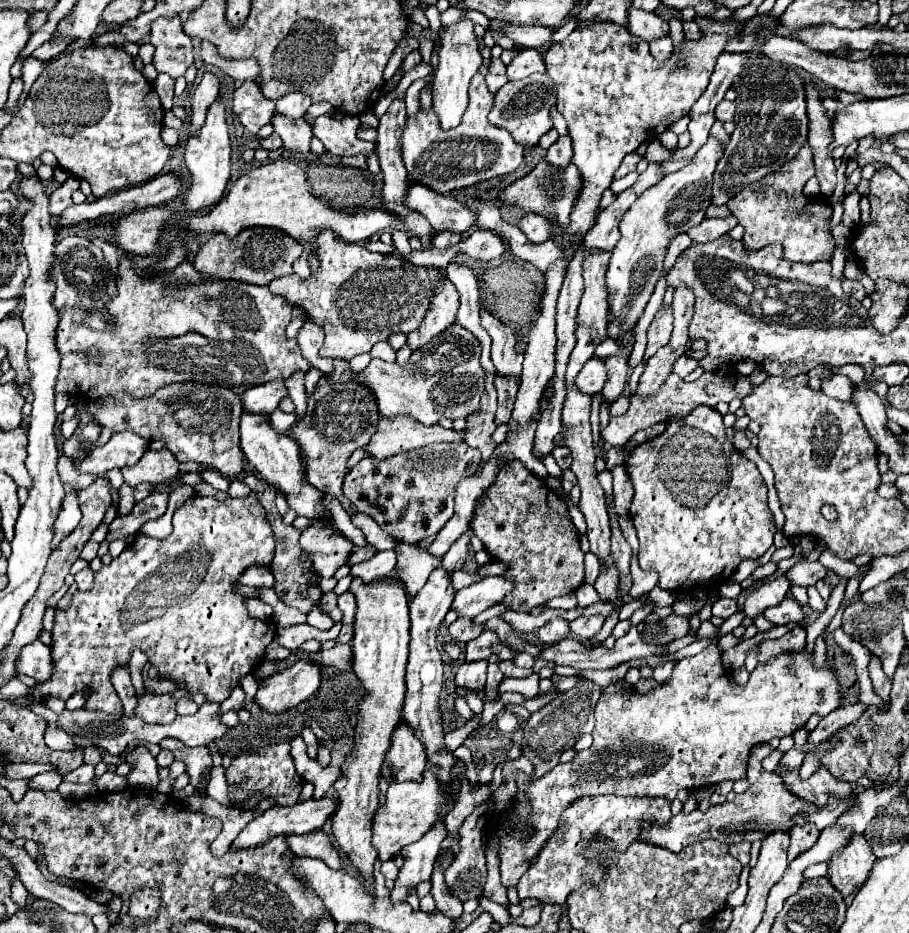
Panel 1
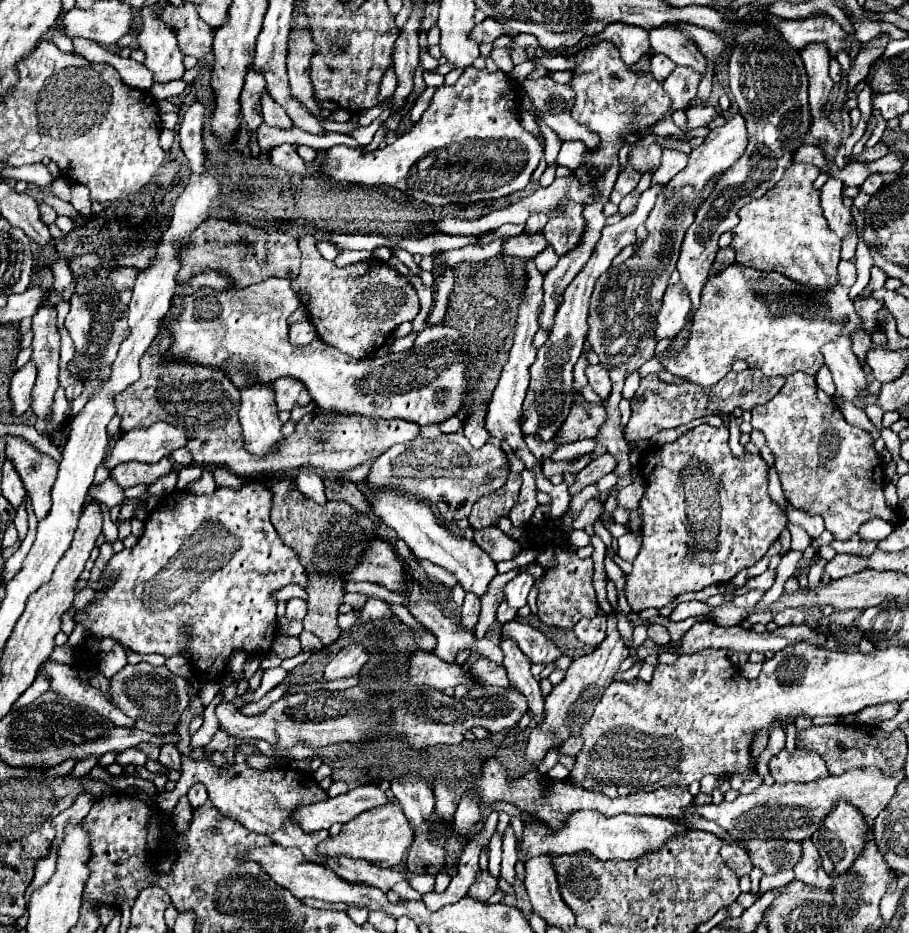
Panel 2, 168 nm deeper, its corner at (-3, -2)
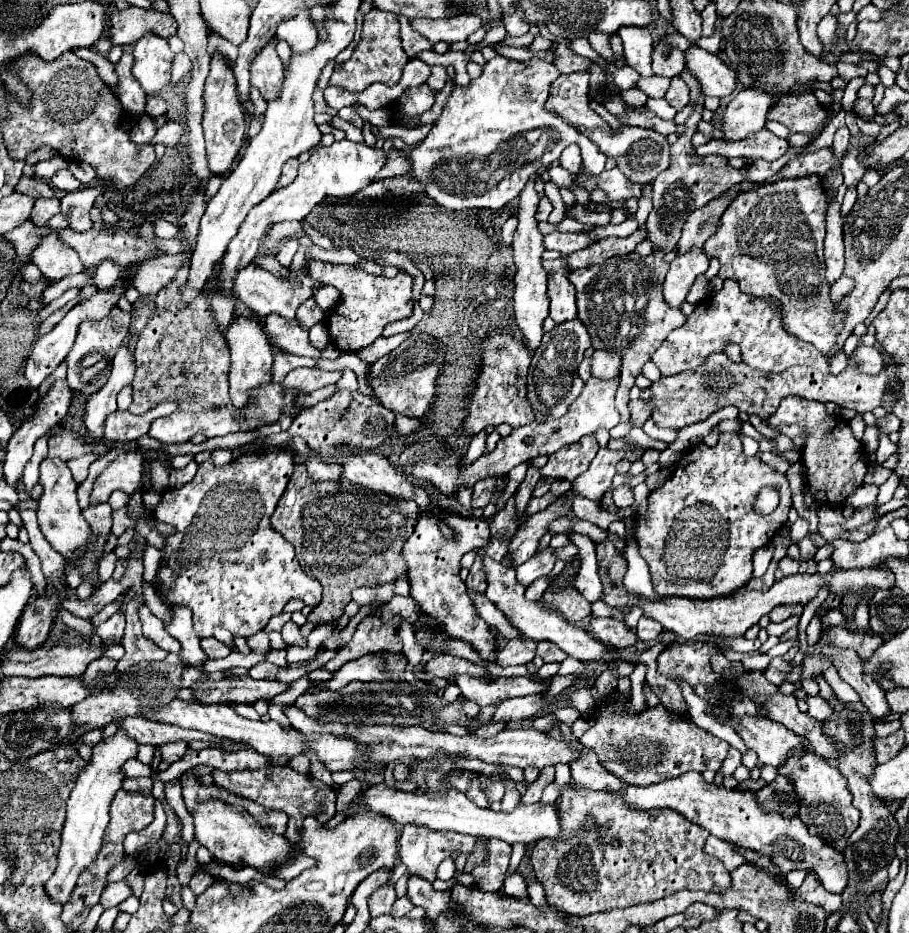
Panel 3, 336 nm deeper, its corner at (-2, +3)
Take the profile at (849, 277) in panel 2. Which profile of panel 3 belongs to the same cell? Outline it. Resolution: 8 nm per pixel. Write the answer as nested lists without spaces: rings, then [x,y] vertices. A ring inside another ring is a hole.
[[[842,276],[837,282],[833,284],[830,291],[830,297],[833,303],[839,302],[844,295],[846,295],[854,287],[854,280],[847,278],[847,276]]]

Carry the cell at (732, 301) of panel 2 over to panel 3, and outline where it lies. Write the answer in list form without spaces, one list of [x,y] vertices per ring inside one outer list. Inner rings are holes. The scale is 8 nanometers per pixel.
[[[726,280],[724,288],[718,294],[712,294],[706,300],[702,300],[686,318],[684,326],[668,334],[664,344],[654,352],[652,362],[660,368],[662,376],[674,376],[688,368],[698,368],[708,358],[708,354],[722,352],[724,344],[728,342],[738,344],[742,348],[744,364],[758,370],[782,372],[798,364],[820,368],[822,372],[830,370],[826,358],[822,358],[822,354],[812,344],[802,342],[796,336],[784,332],[782,312],[776,300],[744,294],[732,280]]]

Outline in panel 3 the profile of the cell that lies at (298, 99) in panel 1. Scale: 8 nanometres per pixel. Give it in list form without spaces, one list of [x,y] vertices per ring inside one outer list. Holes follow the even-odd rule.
[[[302,10],[296,18],[280,22],[276,36],[280,40],[286,40],[290,48],[298,54],[310,52],[312,46],[316,46],[316,30],[310,22],[310,10]]]

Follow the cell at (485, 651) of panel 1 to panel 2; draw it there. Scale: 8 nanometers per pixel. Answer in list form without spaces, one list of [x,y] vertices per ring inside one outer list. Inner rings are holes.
[[[505,623],[501,629],[501,635],[509,635],[509,639],[515,639],[517,647],[529,657],[531,663],[553,663],[561,651],[555,647],[555,643],[545,637],[539,629],[527,625],[527,623]]]

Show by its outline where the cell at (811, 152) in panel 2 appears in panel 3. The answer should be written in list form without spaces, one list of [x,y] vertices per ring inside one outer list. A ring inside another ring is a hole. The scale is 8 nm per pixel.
[[[760,130],[756,134],[748,134],[742,140],[734,140],[732,144],[722,140],[711,140],[706,146],[696,148],[698,154],[722,154],[722,156],[740,156],[752,160],[776,160],[788,150],[788,142],[784,138],[774,136],[768,130]]]

